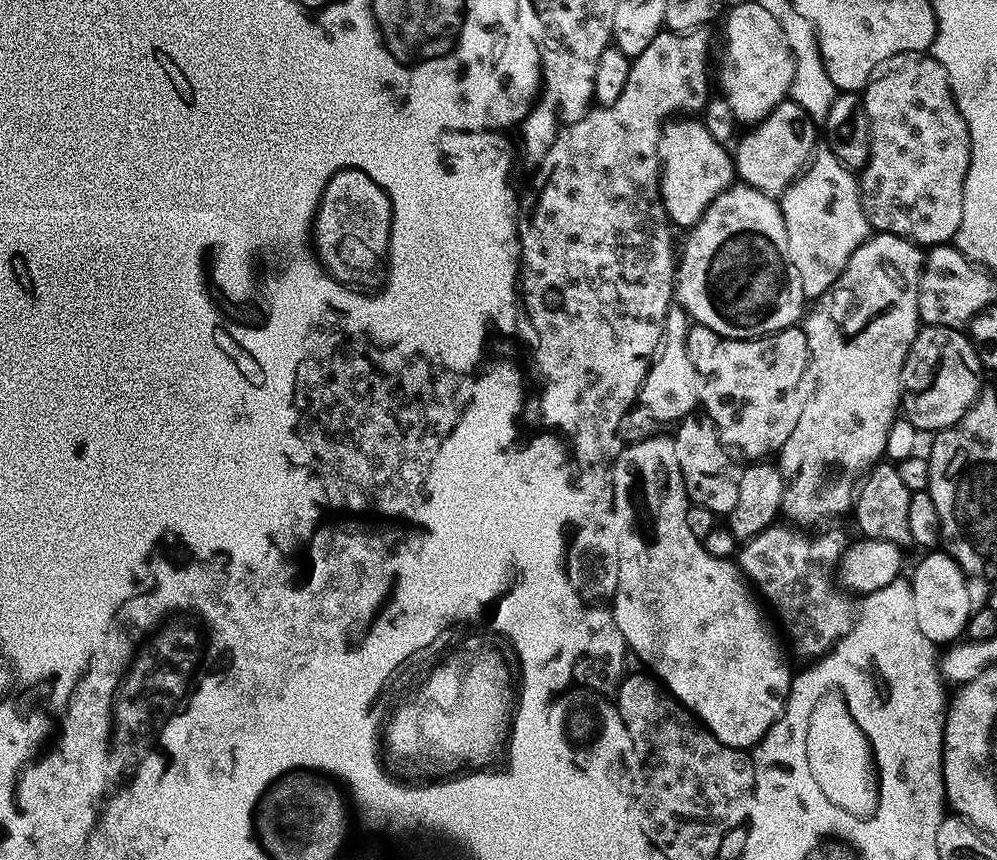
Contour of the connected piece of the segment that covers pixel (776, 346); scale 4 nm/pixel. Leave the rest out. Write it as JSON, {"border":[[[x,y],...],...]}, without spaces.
{"border":[[[793,326],[791,328],[783,328],[781,332],[773,332],[770,336],[758,336],[755,340],[726,340],[720,338],[710,359],[706,361],[707,369],[702,373],[702,387],[699,389],[699,403],[702,405],[703,411],[709,420],[712,421],[713,428],[716,429],[720,441],[729,449],[741,452],[747,459],[752,462],[759,461],[761,458],[768,458],[771,454],[779,453],[780,448],[786,442],[786,438],[790,438],[790,430],[794,430],[794,422],[796,420],[796,411],[798,408],[798,393],[802,388],[802,381],[805,379],[808,371],[808,343],[806,342],[806,334],[803,327]]]}

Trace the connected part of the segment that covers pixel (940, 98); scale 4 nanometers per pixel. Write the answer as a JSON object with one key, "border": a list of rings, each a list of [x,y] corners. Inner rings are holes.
{"border":[[[912,58],[909,60],[912,60],[909,64],[904,64],[901,68],[886,73],[885,76],[877,75],[862,93],[868,129],[870,130],[870,150],[868,151],[868,163],[864,165],[858,176],[860,205],[864,208],[869,229],[876,232],[889,232],[921,246],[944,246],[955,237],[958,226],[962,222],[962,194],[966,182],[966,170],[970,166],[970,134],[966,130],[966,122],[962,118],[962,114],[956,109],[956,101],[953,99],[951,86],[948,84],[943,66],[933,58]]]}

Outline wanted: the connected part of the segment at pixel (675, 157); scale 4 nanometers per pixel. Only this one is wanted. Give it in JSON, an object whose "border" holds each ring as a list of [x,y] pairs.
{"border":[[[676,118],[664,125],[658,142],[660,155],[660,200],[669,221],[677,229],[690,230],[718,194],[734,183],[734,160],[696,118]]]}

